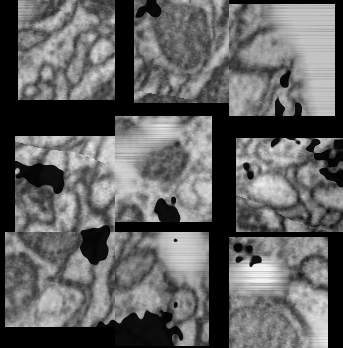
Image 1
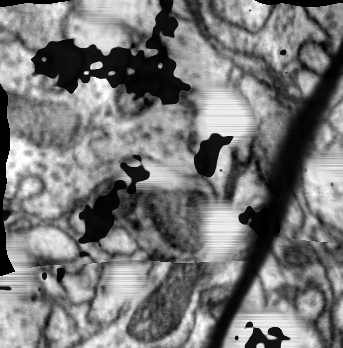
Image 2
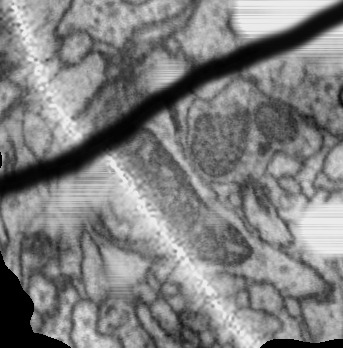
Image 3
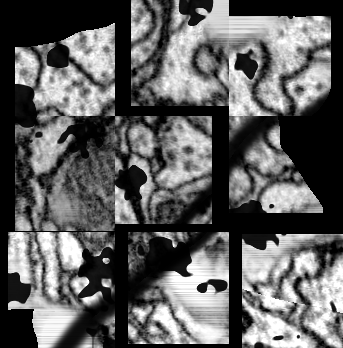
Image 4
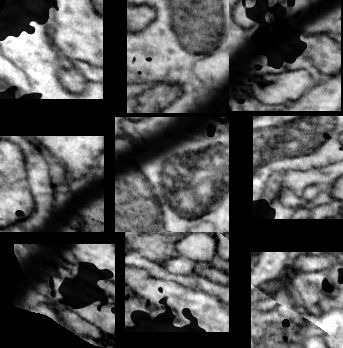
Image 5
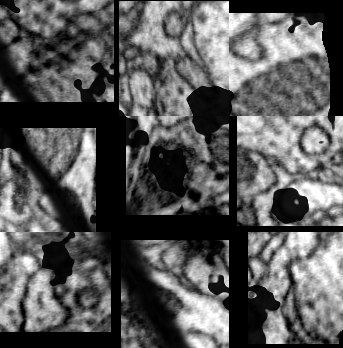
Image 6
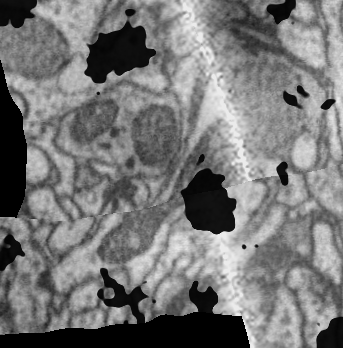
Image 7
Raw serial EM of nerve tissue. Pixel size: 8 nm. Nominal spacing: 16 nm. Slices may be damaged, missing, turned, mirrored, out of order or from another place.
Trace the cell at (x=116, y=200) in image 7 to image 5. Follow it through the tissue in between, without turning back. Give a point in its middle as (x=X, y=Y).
(x=272, y=89)

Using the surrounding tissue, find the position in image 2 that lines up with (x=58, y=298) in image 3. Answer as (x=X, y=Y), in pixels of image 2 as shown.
(x=295, y=306)

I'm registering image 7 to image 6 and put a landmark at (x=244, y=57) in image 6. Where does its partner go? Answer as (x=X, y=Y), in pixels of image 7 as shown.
(x=50, y=0)

